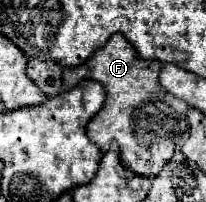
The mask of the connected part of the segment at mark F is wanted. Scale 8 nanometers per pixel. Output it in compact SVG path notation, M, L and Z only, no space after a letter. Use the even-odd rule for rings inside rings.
M119 33L111 35L111 39L99 47L85 63L81 63L79 67L69 67L63 71L63 89L67 91L69 87L73 87L75 83L81 81L81 77L93 77L95 81L101 81L101 85L105 85L107 89L107 99L103 109L89 121L87 125L87 137L97 143L101 147L101 151L109 149L109 143L115 139L119 143L119 157L123 161L123 165L127 169L133 169L133 173L139 175L157 175L161 171L161 167L173 157L175 151L175 137L187 131L187 109L189 105L177 97L173 97L171 93L167 93L161 85L159 85L159 71L161 71L161 63L157 59L141 59L135 51L133 45L129 45Z

